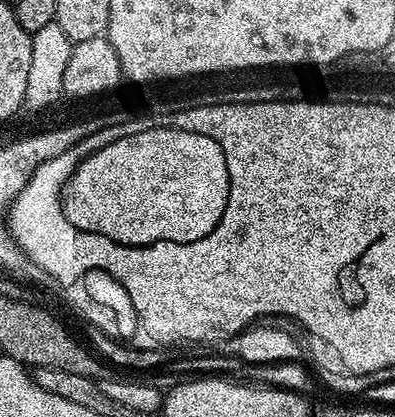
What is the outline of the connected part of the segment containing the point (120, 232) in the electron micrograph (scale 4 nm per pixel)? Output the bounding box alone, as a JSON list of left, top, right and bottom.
[62,132,230,247]

